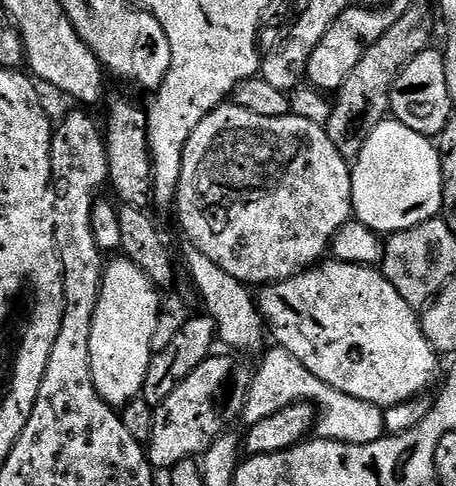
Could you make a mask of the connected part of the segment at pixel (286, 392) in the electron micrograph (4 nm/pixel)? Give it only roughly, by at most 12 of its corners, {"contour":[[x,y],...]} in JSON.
{"contour":[[264,351],[245,397],[254,426],[292,402],[315,407],[315,434],[352,446],[386,437],[385,410]]}

